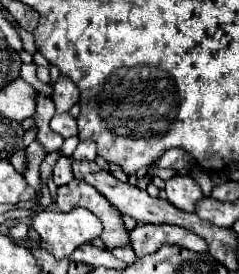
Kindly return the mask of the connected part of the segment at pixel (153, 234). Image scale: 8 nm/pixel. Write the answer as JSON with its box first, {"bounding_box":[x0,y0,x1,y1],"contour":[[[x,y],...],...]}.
{"bounding_box":[131,224,209,258],"contour":[[[143,224],[143,226],[135,226],[131,232],[131,246],[139,258],[155,252],[163,244],[177,244],[177,246],[189,248],[193,252],[207,252],[209,250],[205,238],[201,238],[195,232],[185,230],[181,226]]]}

